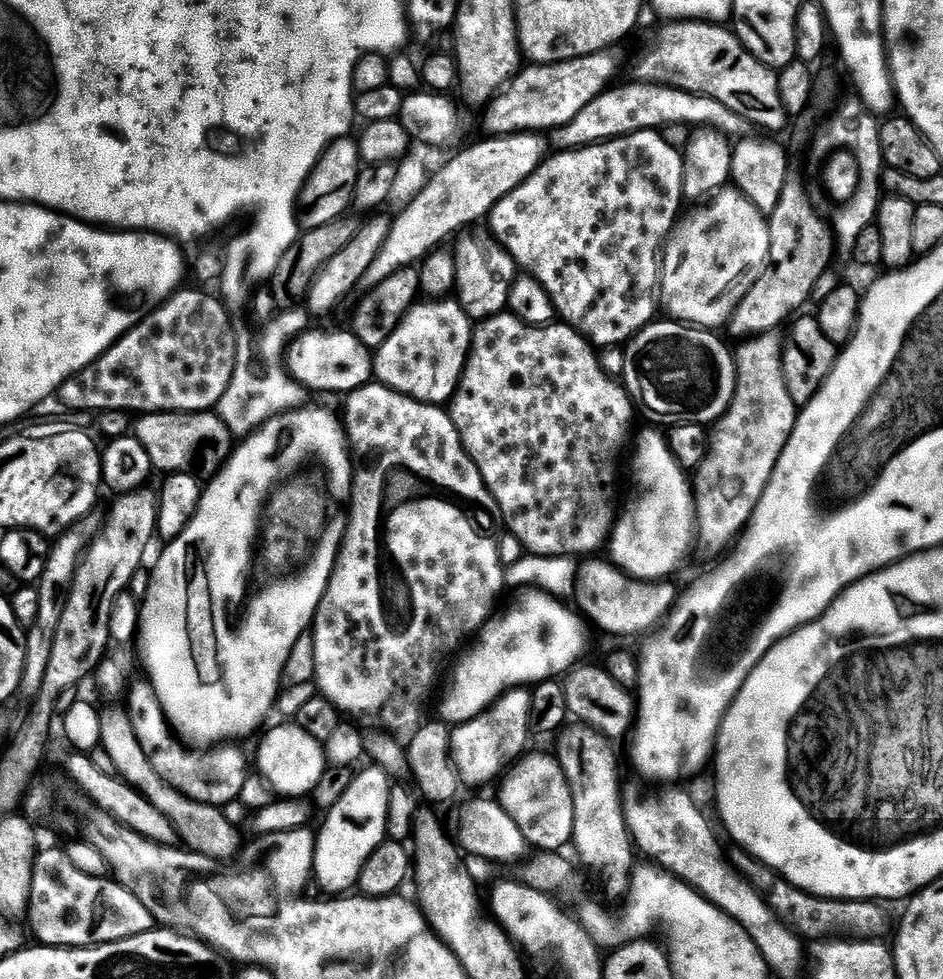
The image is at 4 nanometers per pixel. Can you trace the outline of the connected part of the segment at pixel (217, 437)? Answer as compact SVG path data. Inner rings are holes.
M157 412L141 415L137 420L140 421L134 435L142 442L146 454L150 454L150 462L157 473L173 474L204 467L212 474L229 459L234 448L233 432L212 412Z

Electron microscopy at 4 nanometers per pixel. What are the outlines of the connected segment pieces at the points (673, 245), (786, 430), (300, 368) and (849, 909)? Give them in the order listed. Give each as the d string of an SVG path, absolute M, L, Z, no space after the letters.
M721 191L713 195L704 205L696 206L692 213L677 223L664 245L662 271L660 274L659 299L662 308L669 312L673 321L700 330L716 330L719 324L727 325L736 315L736 308L746 294L768 271L772 254L770 252L770 230L765 213L760 212L739 191Z
M775 331L757 334L745 339L740 349L735 349L736 393L727 412L715 425L712 445L707 445L704 459L694 472L696 535L699 547L704 547L708 552L723 553L747 529L762 494L768 488L768 479L780 461L782 450L796 428L798 407L790 398L784 374L786 351L776 335Z
M309 330L289 343L286 367L292 377L305 389L316 392L356 392L373 383L373 349L367 348L352 330L347 332L315 332Z
M764 865L759 868L768 876L769 884L763 888L768 905L781 918L797 916L799 931L805 937L822 936L820 938L853 938L852 936L876 936L888 924L888 916L880 912L881 905L871 900L825 900L822 896L811 896L801 888L795 888L789 880Z

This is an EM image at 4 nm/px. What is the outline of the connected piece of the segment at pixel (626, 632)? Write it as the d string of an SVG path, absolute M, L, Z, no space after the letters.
M600 558L585 559L576 573L574 599L576 598L580 603L579 611L589 621L592 619L602 631L609 632L612 636L640 638L651 633L661 623L662 618L667 617L671 612L672 605L678 599L677 593L667 592L664 588L656 588L660 586L649 587L652 589L644 593L645 581L628 575L611 562L603 564L602 561L596 559Z

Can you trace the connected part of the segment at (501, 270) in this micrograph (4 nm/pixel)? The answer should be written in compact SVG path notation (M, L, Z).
M487 231L461 235L455 241L456 258L455 295L465 314L473 322L483 322L489 316L499 316L508 308L508 296L512 292L512 281L518 275L518 265L510 253Z

